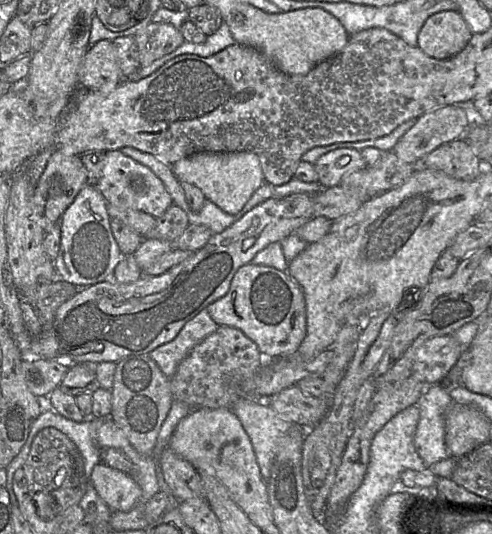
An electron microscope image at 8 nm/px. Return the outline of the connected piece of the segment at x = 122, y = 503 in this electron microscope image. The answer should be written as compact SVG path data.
M103 463L94 466L89 480L112 511L129 511L141 500L141 488L131 475Z

